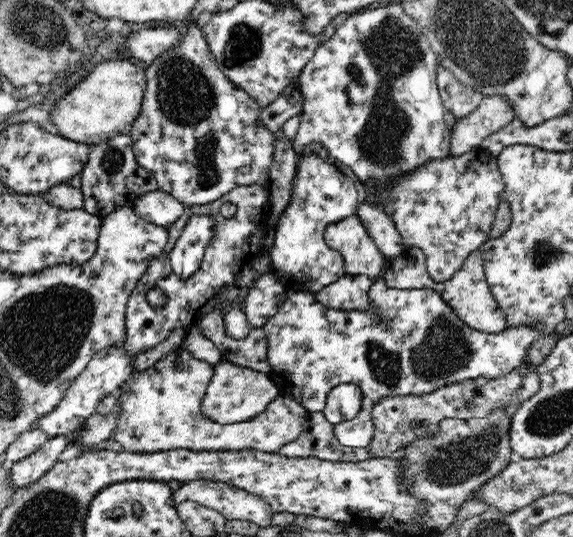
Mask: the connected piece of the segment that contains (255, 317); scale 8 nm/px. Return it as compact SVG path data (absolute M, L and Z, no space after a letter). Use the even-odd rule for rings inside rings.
M273 272L260 274L255 284L248 290L248 296L245 298L245 315L252 327L262 327L279 312L281 304L285 300L287 290L276 280Z

